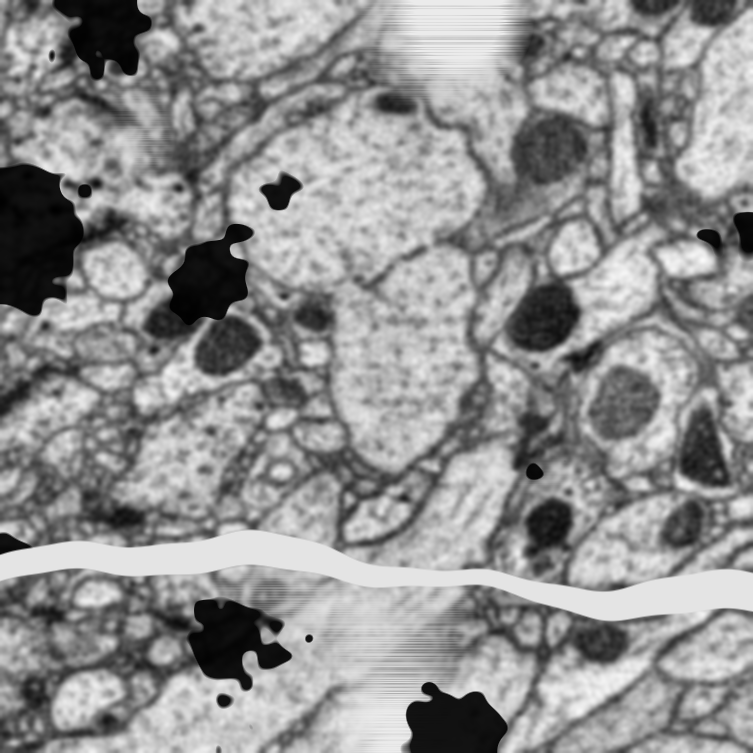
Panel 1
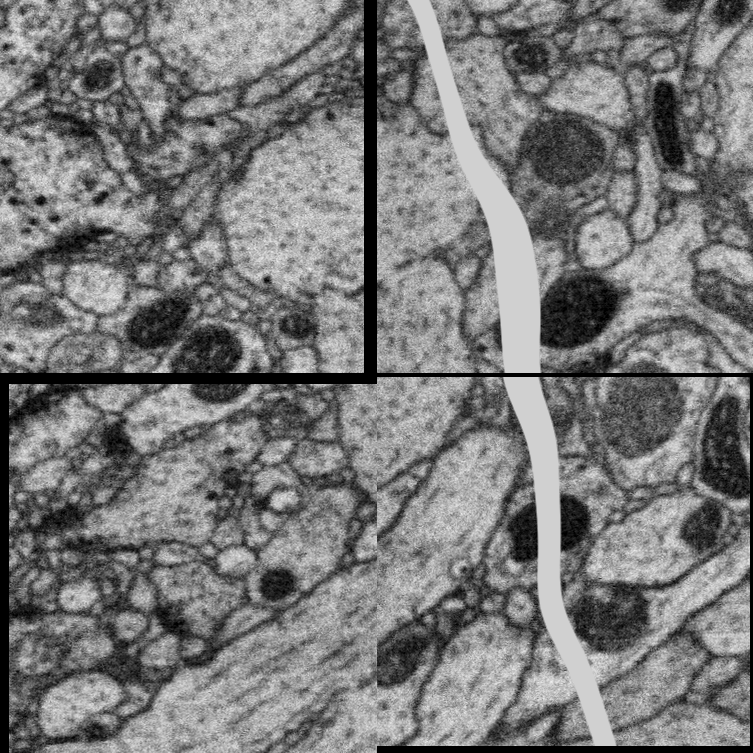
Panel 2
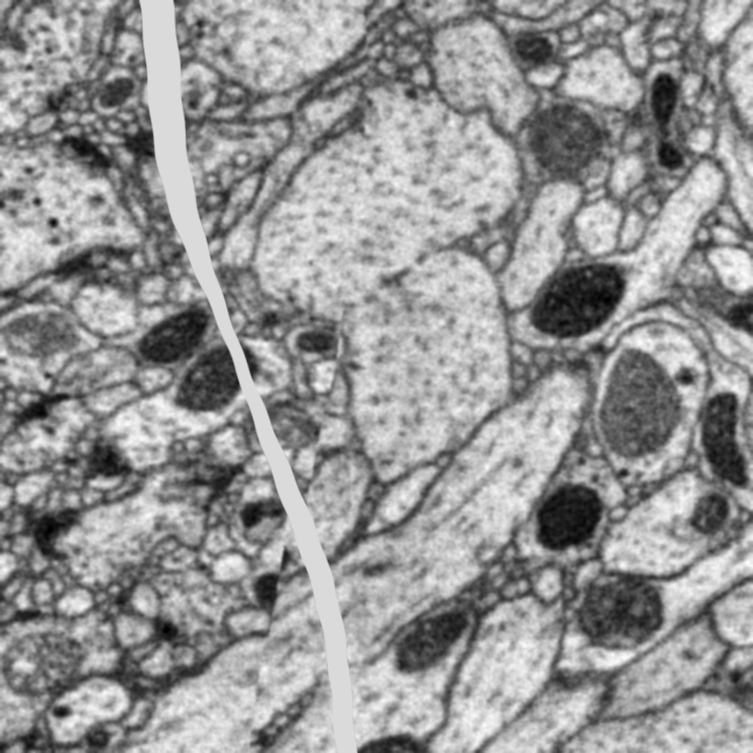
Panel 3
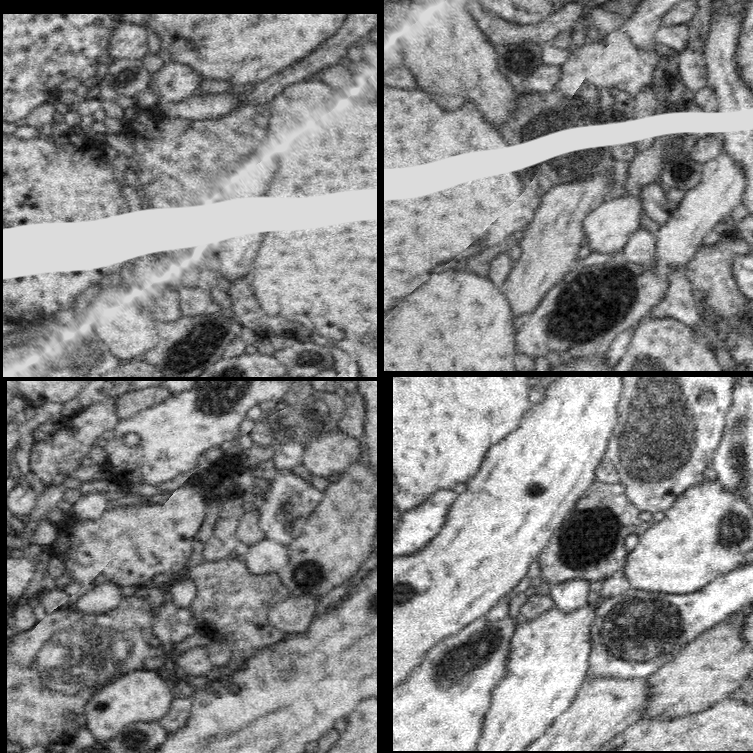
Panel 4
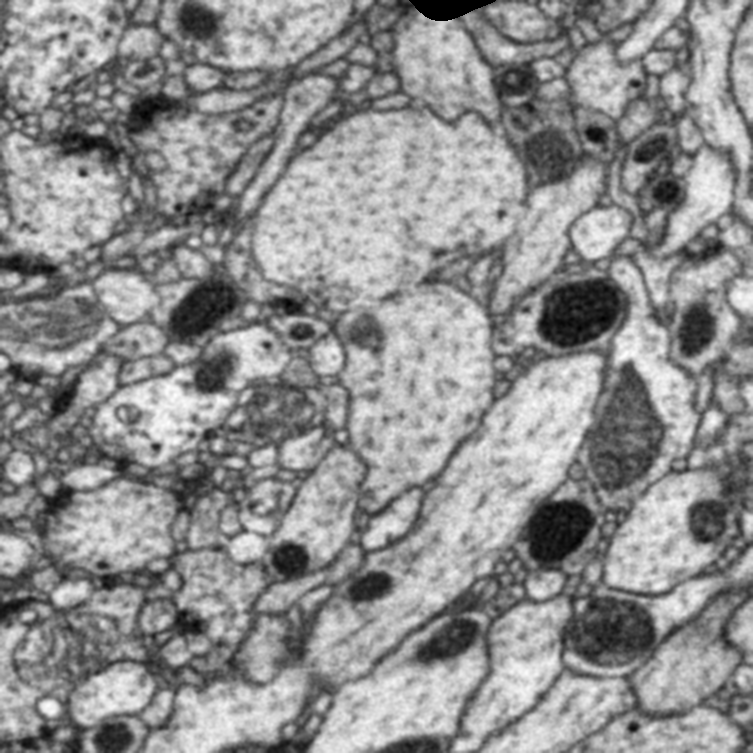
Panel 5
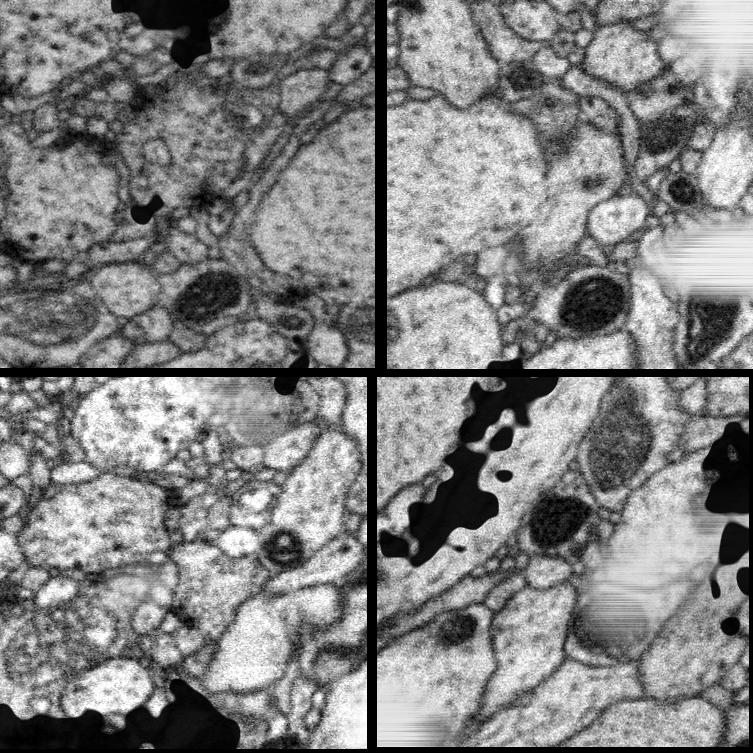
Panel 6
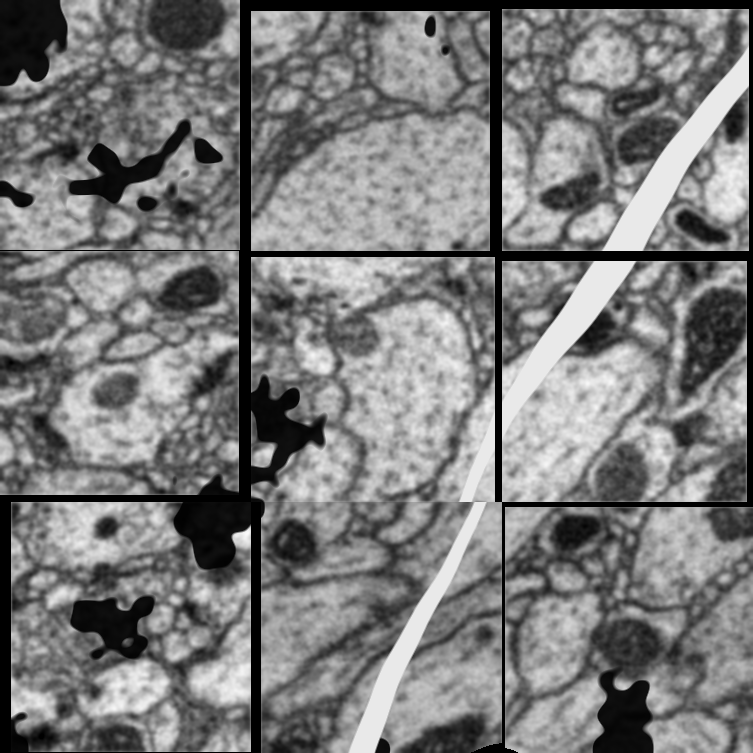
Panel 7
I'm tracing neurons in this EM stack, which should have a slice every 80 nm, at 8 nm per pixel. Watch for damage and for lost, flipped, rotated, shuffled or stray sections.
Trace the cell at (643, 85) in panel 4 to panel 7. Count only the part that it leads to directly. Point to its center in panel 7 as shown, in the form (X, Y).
(606, 58)

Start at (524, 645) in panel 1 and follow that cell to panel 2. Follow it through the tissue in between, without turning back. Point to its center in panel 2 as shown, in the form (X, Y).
(520, 608)

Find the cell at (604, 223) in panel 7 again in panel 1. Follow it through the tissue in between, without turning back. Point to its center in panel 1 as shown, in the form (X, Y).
(577, 246)

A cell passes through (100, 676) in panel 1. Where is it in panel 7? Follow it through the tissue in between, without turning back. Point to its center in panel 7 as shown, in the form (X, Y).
(138, 684)

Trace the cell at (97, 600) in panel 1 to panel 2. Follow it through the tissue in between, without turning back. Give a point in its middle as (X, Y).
(77, 597)

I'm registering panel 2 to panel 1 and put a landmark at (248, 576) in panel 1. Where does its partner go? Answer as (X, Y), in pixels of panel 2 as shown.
(247, 570)

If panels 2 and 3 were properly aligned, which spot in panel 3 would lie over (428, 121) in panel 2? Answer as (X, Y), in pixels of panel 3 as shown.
(452, 105)

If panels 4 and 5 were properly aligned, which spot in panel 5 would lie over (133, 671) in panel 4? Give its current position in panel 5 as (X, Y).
(111, 660)

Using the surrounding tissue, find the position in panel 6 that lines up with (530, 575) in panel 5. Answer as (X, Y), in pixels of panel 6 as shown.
(526, 569)

